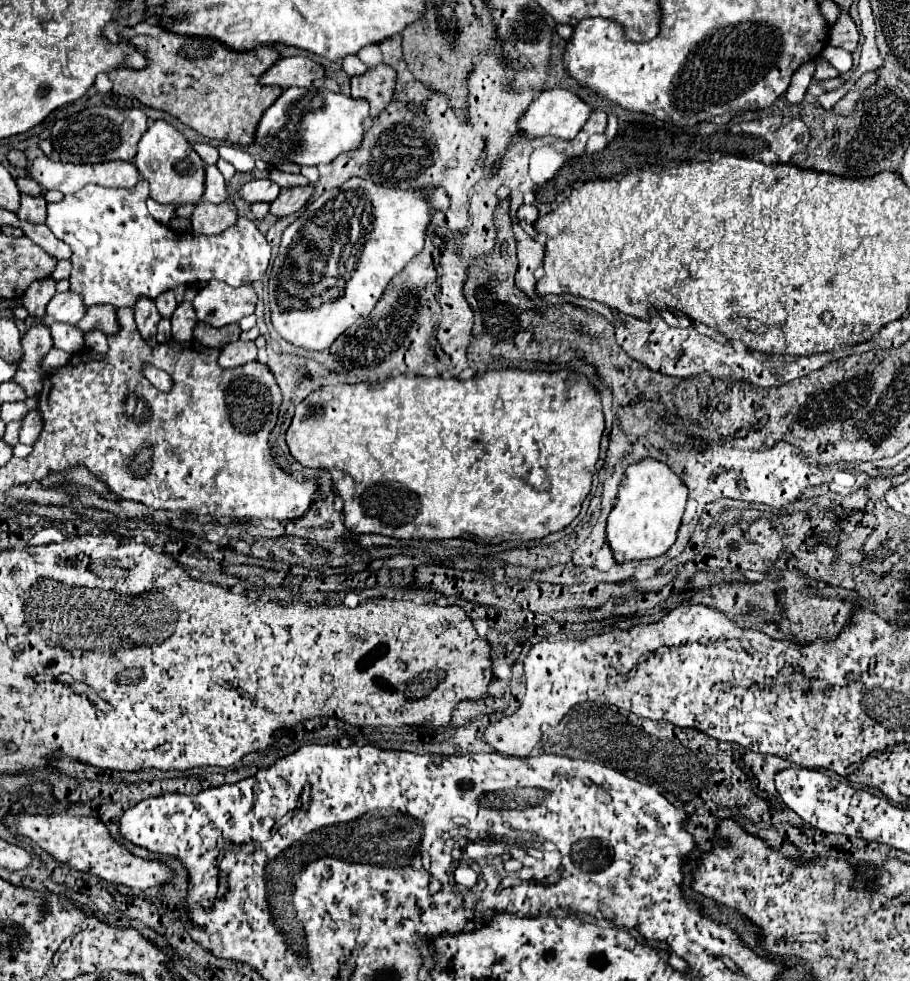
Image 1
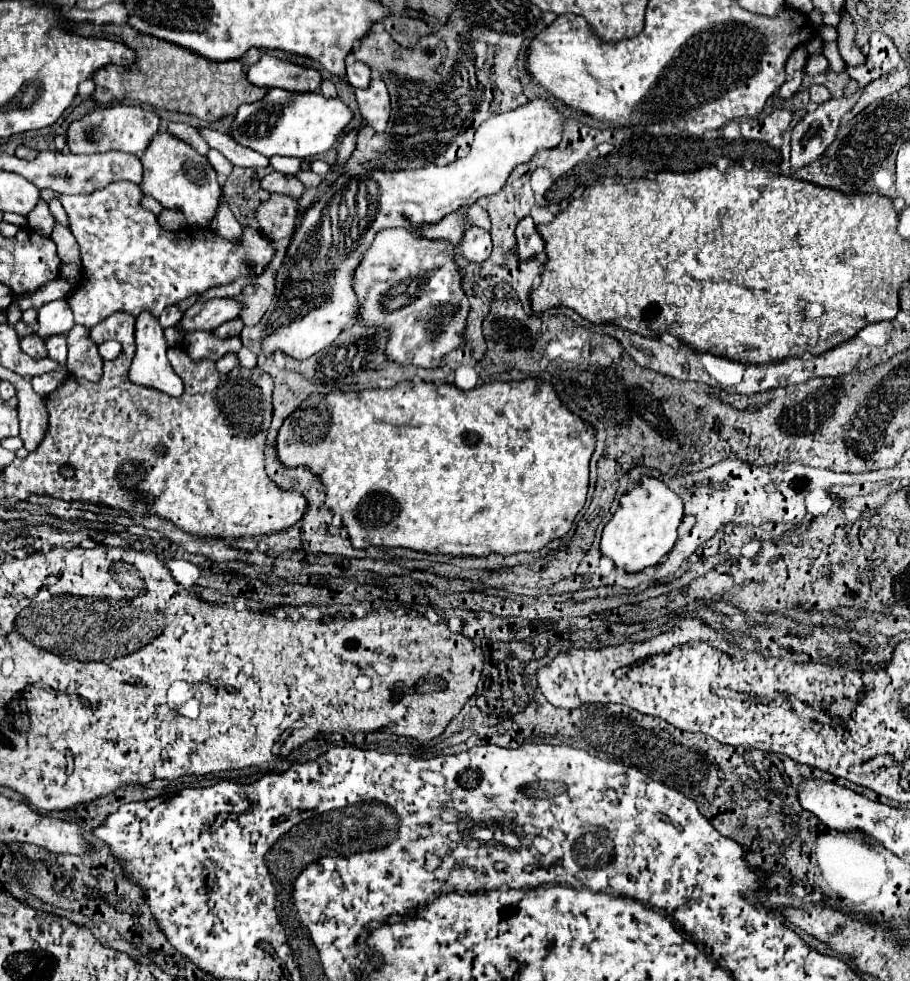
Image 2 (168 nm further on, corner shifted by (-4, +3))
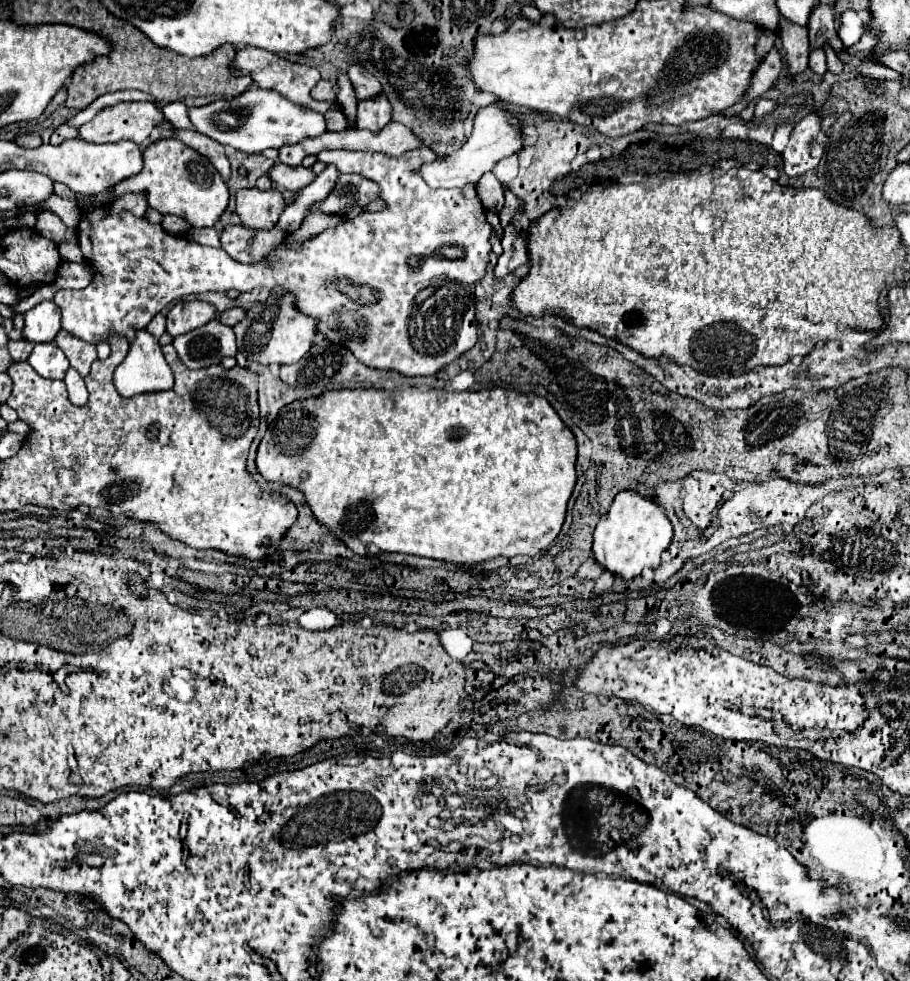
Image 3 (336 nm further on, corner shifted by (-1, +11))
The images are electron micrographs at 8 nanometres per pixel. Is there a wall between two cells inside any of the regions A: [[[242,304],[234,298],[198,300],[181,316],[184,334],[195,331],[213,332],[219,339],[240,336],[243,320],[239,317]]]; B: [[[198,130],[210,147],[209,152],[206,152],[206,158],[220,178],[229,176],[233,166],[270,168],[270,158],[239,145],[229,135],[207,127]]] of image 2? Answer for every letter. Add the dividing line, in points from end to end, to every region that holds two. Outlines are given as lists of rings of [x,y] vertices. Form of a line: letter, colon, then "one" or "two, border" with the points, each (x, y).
A: two, border (238, 316), (222, 322), (211, 331)
B: two, border (210, 148), (218, 150), (234, 165)

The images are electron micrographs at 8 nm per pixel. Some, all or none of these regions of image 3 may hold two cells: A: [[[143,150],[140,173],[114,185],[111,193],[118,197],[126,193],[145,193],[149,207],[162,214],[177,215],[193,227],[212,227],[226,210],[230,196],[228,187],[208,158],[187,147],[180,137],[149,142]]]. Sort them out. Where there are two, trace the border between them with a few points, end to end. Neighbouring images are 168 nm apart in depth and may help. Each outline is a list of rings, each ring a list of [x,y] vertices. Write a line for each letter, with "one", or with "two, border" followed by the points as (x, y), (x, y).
A: one

